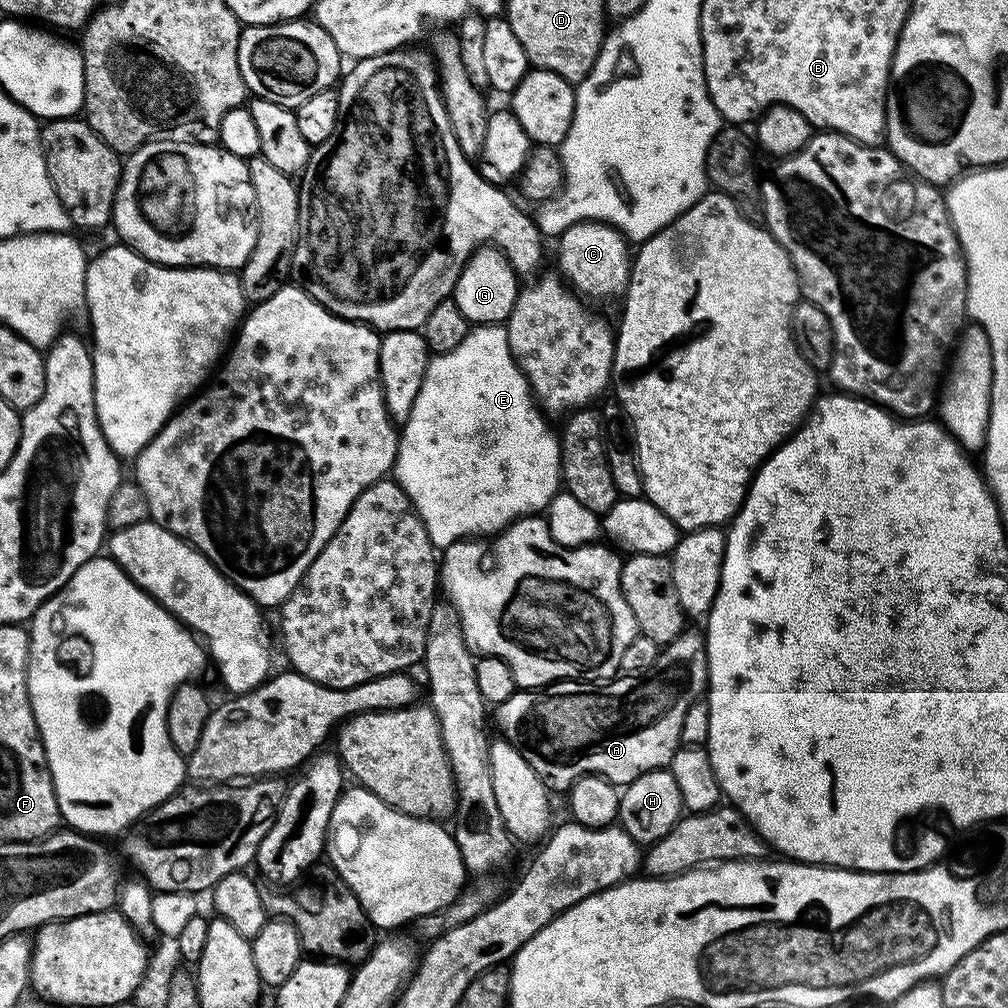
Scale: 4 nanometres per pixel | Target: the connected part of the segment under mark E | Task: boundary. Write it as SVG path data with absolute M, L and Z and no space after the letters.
M498 324L473 327L467 338L458 346L454 346L454 350L441 352L429 359L422 390L418 390L418 398L414 398L414 406L407 420L403 421L402 431L398 436L394 479L406 490L406 494L412 500L412 505L416 507L416 513L420 515L426 526L428 537L432 539L437 549L449 548L458 540L491 537L497 532L504 531L509 524L513 524L521 516L540 514L547 509L548 503L552 501L557 492L561 491L562 477L560 475L560 442L554 432L552 436L551 430L544 425L543 419L545 420L545 417L533 397L531 388L528 387L528 379L520 373L516 359L510 354L507 327Z

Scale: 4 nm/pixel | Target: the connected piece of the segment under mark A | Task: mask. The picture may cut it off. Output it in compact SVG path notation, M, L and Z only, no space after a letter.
M691 630L681 632L677 640L661 647L659 663L672 665L665 672L657 671L651 678L637 683L640 685L630 689L624 697L603 696L600 692L560 692L557 696L544 697L536 690L518 690L495 709L499 735L515 744L522 758L552 790L571 789L583 776L603 776L611 784L623 786L647 772L667 769L676 749L681 747L680 735L686 710L705 695L708 686L705 637Z

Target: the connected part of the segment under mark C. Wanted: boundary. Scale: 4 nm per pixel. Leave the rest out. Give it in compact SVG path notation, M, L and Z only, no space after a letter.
M599 222L569 224L566 231L559 233L558 240L560 240L559 273L577 293L585 292L588 296L612 296L615 292L620 294L627 289L630 275L630 248L628 252L630 244L624 233L617 228Z

